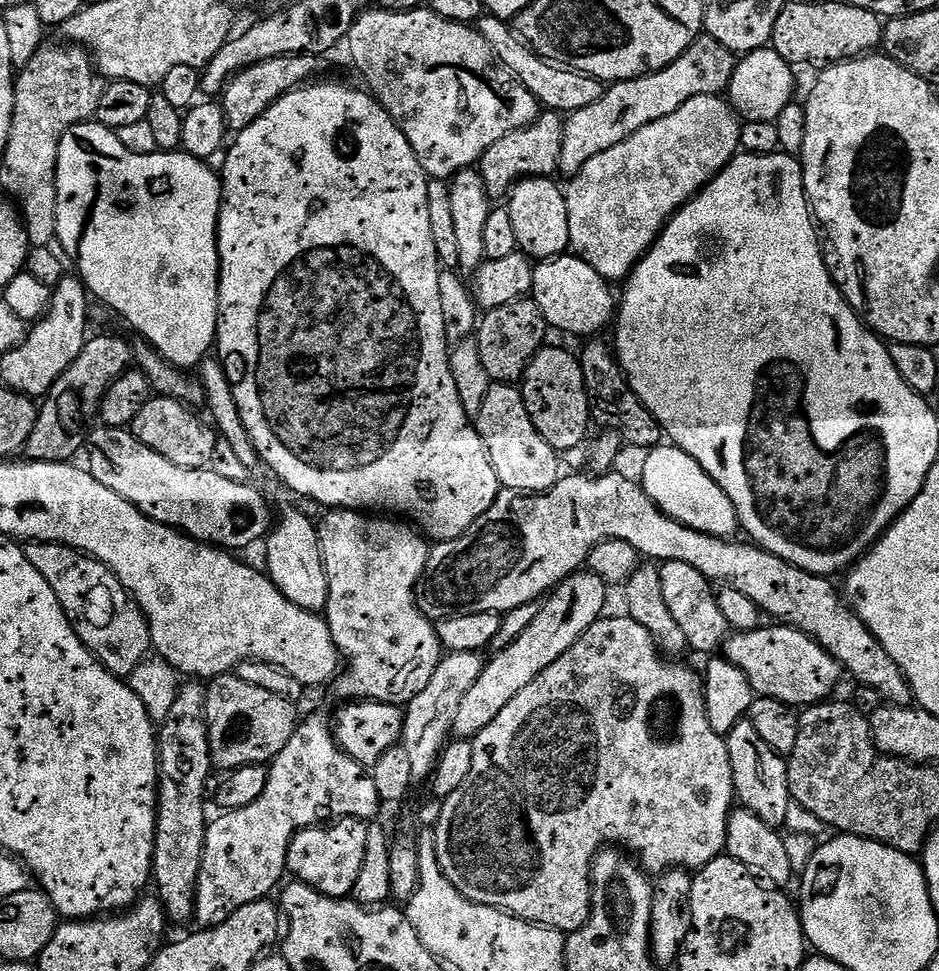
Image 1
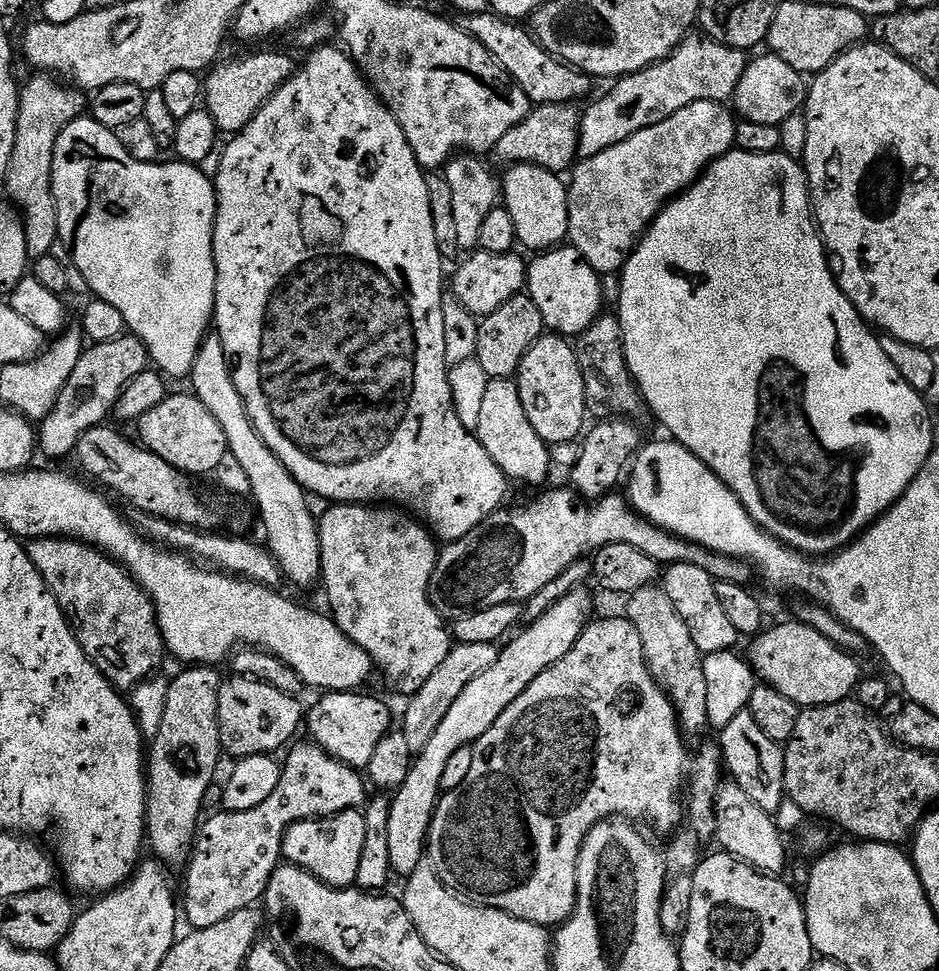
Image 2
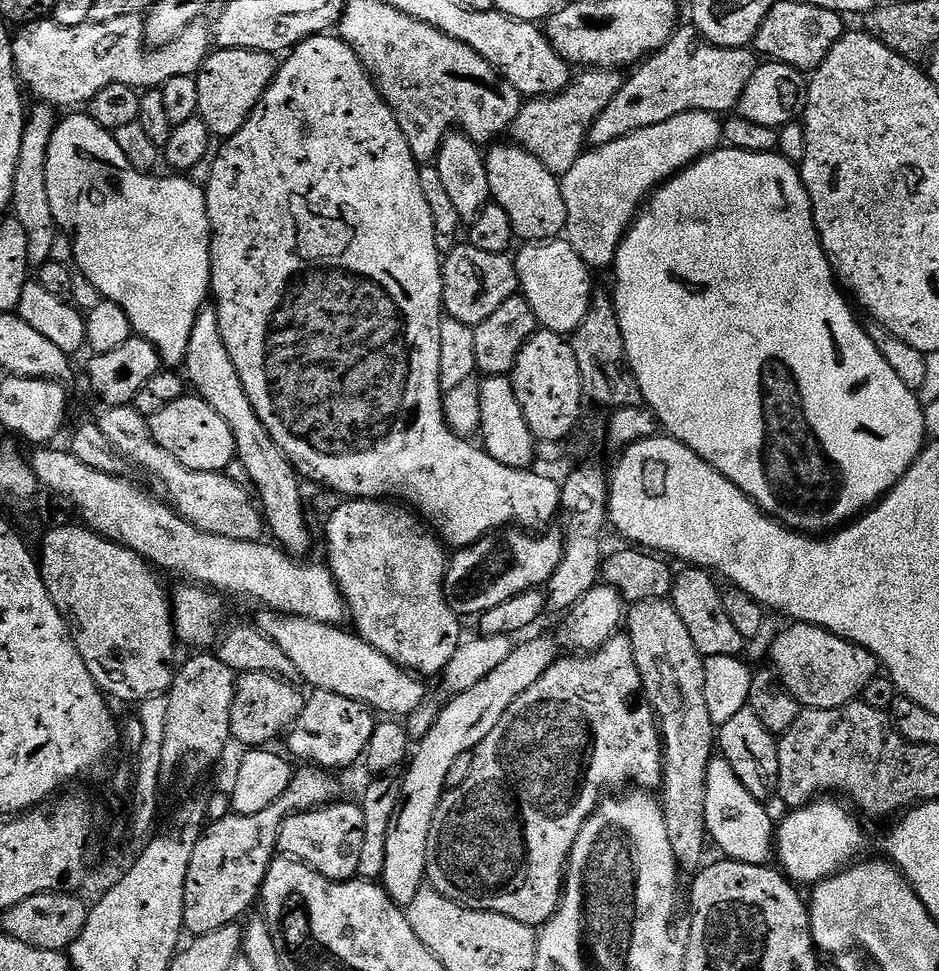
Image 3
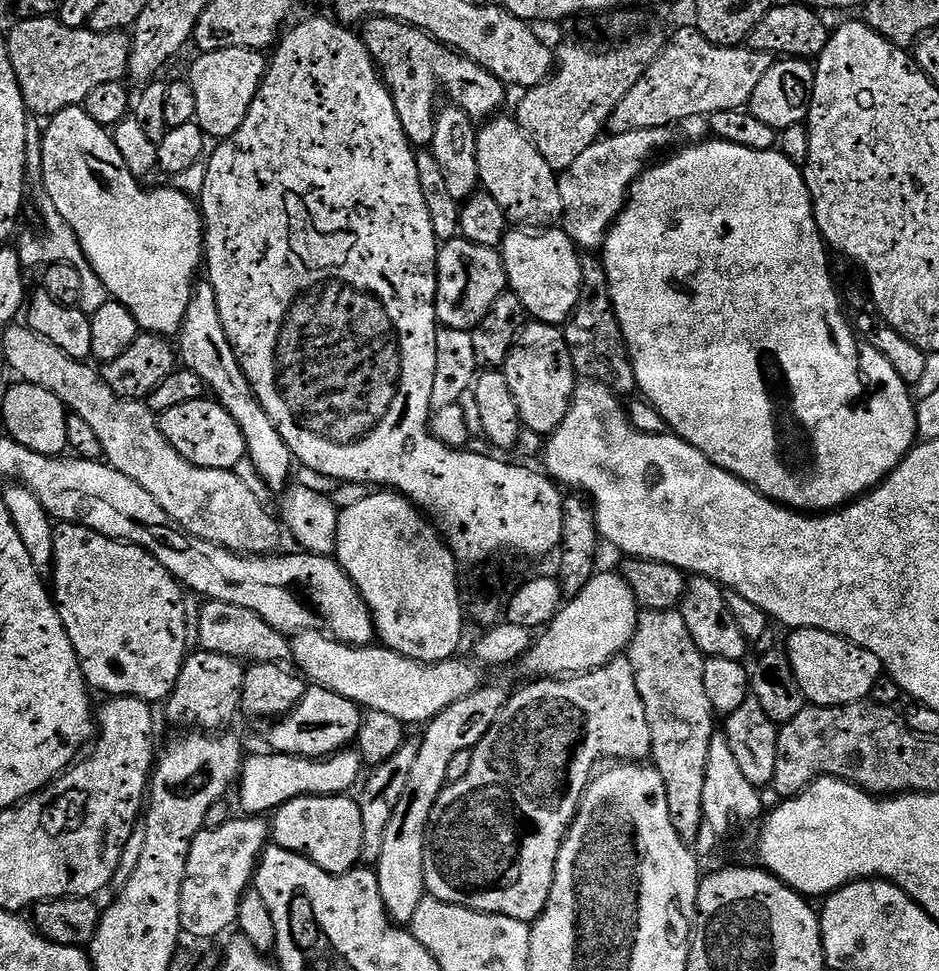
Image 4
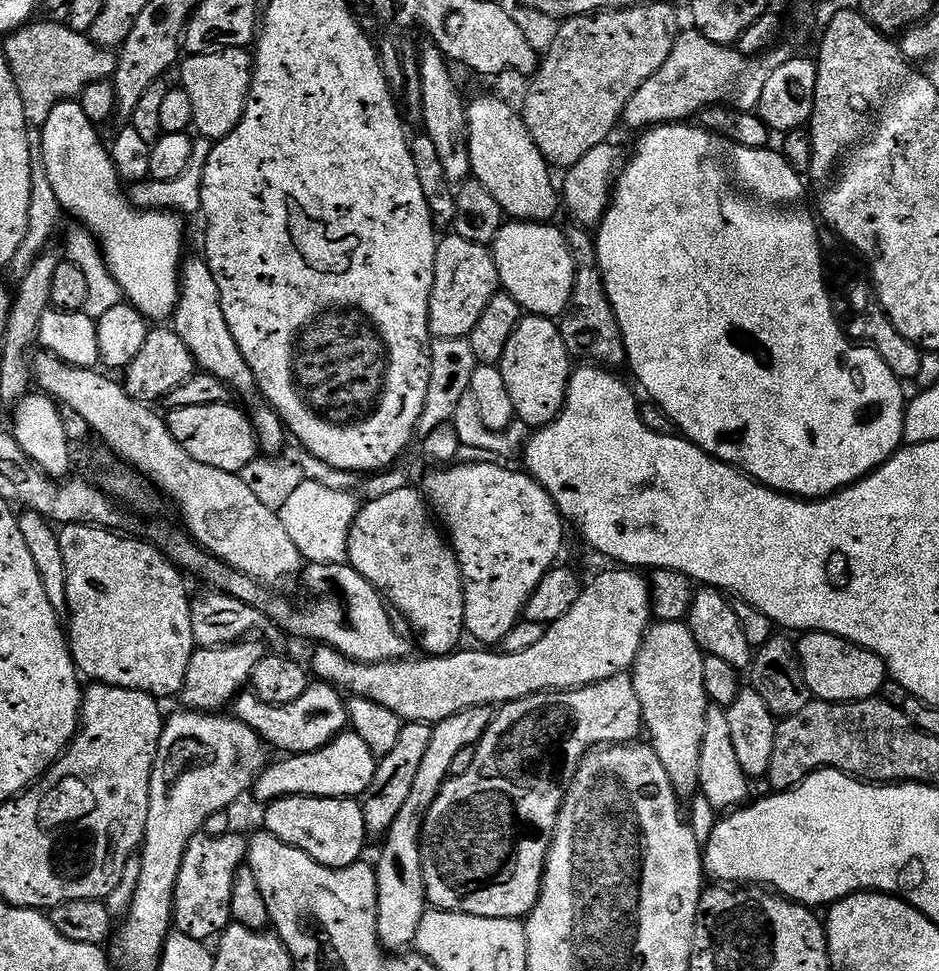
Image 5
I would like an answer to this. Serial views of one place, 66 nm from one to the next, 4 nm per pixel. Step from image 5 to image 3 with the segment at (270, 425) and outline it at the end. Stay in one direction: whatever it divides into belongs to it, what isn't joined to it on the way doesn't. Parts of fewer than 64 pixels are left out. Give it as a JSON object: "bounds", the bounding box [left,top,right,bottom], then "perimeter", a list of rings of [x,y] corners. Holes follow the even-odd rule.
{"bounds":[182,306,312,558],"perimeter":[[[206,306],[198,314],[194,322],[194,330],[190,330],[190,346],[186,346],[186,358],[182,365],[183,375],[190,385],[191,391],[197,396],[201,396],[206,402],[210,402],[210,407],[215,410],[222,418],[226,418],[226,423],[230,426],[231,433],[234,434],[236,443],[236,459],[240,460],[242,466],[246,468],[249,475],[249,485],[254,489],[258,497],[259,507],[267,531],[272,532],[271,539],[279,547],[283,548],[289,556],[293,558],[304,558],[312,548],[312,532],[308,529],[308,516],[306,510],[306,496],[300,493],[301,477],[298,475],[295,466],[282,454],[278,442],[270,438],[266,426],[262,426],[262,418],[254,410],[250,398],[246,398],[246,386],[242,386],[242,378],[238,378],[238,370],[234,370],[234,362],[230,362],[230,350],[226,350],[226,342],[222,342],[222,330],[218,326],[218,314],[215,307]]]}

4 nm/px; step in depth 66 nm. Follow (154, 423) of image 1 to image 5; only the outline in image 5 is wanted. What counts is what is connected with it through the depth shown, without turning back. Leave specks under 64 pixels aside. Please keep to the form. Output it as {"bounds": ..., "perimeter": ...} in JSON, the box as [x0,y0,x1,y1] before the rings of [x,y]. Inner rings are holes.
{"bounds":[166,403,261,474],"perimeter":[[[235,403],[173,408],[167,413],[166,419],[174,442],[178,442],[178,446],[182,446],[182,450],[186,450],[194,462],[214,466],[214,470],[239,474],[261,455],[252,420],[247,411]]]}

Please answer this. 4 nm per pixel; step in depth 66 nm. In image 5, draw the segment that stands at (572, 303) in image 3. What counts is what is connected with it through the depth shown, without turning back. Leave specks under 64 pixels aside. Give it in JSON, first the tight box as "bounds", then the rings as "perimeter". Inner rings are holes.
{"bounds":[490,222,576,318],"perimeter":[[[508,222],[501,228],[498,238],[490,245],[492,257],[496,259],[500,287],[518,302],[525,313],[534,316],[560,318],[569,311],[572,291],[575,288],[576,262],[563,231],[556,229],[555,223],[530,224],[527,222]]]}

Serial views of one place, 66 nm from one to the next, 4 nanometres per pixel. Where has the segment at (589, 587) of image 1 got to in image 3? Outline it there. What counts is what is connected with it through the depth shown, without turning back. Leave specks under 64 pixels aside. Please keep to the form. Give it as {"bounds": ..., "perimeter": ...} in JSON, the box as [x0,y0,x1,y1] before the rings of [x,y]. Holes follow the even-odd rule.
{"bounds":[382,636,556,906],"perimeter":[[[548,636],[528,640],[525,644],[517,643],[506,662],[486,674],[478,686],[470,686],[470,690],[451,697],[447,701],[449,704],[445,703],[441,707],[434,726],[430,726],[427,734],[415,745],[402,772],[398,810],[394,810],[394,818],[390,818],[390,831],[386,833],[386,870],[382,887],[388,891],[395,904],[407,906],[414,902],[414,894],[425,887],[428,875],[426,846],[430,842],[430,826],[444,797],[446,778],[454,766],[454,758],[475,752],[486,734],[490,734],[490,730],[502,722],[502,714],[506,714],[514,701],[526,694],[526,690],[530,690],[530,686],[534,686],[542,674],[546,674],[556,659],[556,644]]]}

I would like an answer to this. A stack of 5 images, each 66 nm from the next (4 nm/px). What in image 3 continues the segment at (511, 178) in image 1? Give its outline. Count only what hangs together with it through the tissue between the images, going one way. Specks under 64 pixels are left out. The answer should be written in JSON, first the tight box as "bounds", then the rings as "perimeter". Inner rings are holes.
{"bounds":[510,68,625,178],"perimeter":[[[593,68],[584,70],[573,79],[565,92],[557,96],[532,98],[521,107],[518,118],[512,124],[510,136],[520,147],[525,148],[546,170],[558,178],[563,178],[566,170],[578,162],[589,143],[588,131],[592,124],[610,106],[612,99],[622,90],[625,77],[619,71],[610,68]],[[585,144],[585,145],[584,145]]]}

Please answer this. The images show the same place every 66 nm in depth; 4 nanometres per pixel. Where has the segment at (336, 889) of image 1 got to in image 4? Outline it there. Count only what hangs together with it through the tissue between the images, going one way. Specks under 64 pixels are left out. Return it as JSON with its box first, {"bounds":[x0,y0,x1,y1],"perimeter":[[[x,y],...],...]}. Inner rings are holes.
{"bounds":[270,794,362,876],"perimeter":[[[348,794],[294,798],[271,813],[270,840],[275,847],[305,856],[307,860],[314,862],[314,866],[335,876],[351,872],[361,863],[362,810],[360,801]]]}

